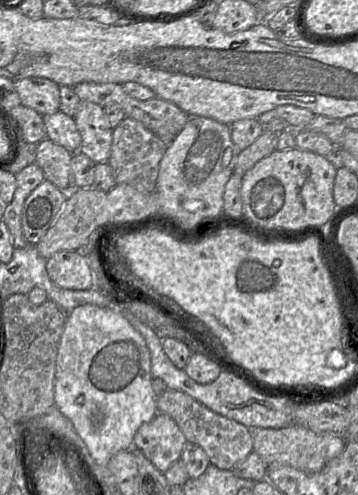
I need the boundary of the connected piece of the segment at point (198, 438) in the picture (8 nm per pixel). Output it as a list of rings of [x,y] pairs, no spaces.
[[[167,389],[157,398],[157,408],[158,412],[168,415],[177,423],[188,442],[199,445],[205,451],[210,464],[213,464],[220,469],[232,470],[238,462],[243,461],[253,451],[253,439],[248,427],[213,412],[184,392]]]

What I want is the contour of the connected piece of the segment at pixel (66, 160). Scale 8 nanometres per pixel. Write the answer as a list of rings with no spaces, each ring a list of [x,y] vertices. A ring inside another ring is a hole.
[[[47,137],[36,145],[35,163],[42,169],[44,179],[66,194],[81,189],[72,184],[72,157],[73,153]]]

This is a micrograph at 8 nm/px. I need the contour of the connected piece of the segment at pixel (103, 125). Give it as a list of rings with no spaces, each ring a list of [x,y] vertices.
[[[82,101],[73,117],[81,136],[79,152],[94,163],[107,162],[112,145],[112,131],[104,108],[98,104]]]

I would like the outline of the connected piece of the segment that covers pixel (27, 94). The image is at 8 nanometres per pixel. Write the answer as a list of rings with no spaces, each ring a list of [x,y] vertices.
[[[29,77],[14,81],[21,105],[35,110],[40,115],[59,111],[59,85],[47,78]]]

